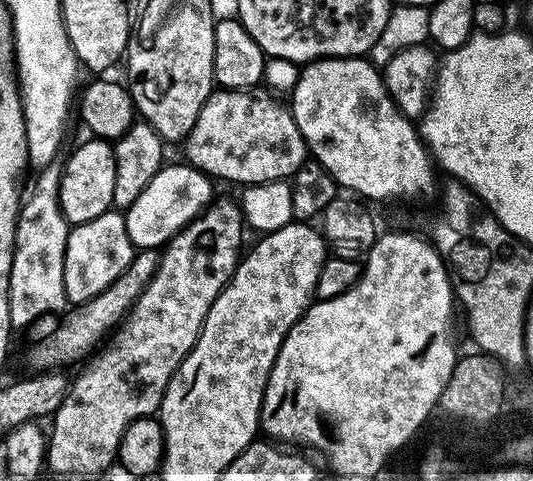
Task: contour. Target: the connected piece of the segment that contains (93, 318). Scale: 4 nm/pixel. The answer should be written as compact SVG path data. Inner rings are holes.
M153 248L135 251L128 270L124 270L124 274L120 274L120 278L116 278L116 282L112 282L112 286L108 286L108 290L96 294L96 298L92 298L86 304L77 305L73 309L74 313L71 311L65 317L67 320L63 324L58 324L54 328L54 322L56 322L54 316L44 316L41 320L36 321L32 325L34 349L30 352L30 364L35 368L33 371L39 374L65 369L67 367L65 364L80 359L93 344L98 343L102 338L104 340L107 334L113 333L130 315L134 303L152 282L158 269L158 258L159 253Z

